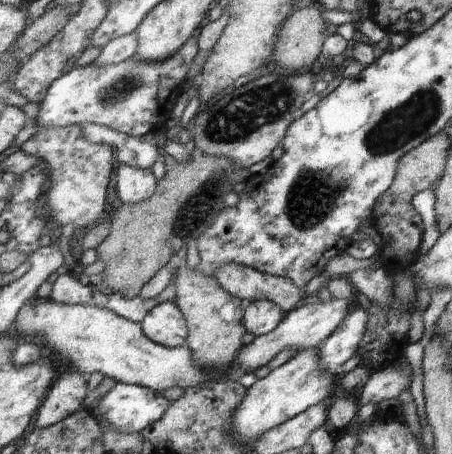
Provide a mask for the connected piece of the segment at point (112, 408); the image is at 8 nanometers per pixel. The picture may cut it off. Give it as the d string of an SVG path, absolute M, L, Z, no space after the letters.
M116 382L100 400L99 409L117 431L141 433L157 423L170 405L169 399L153 388Z

